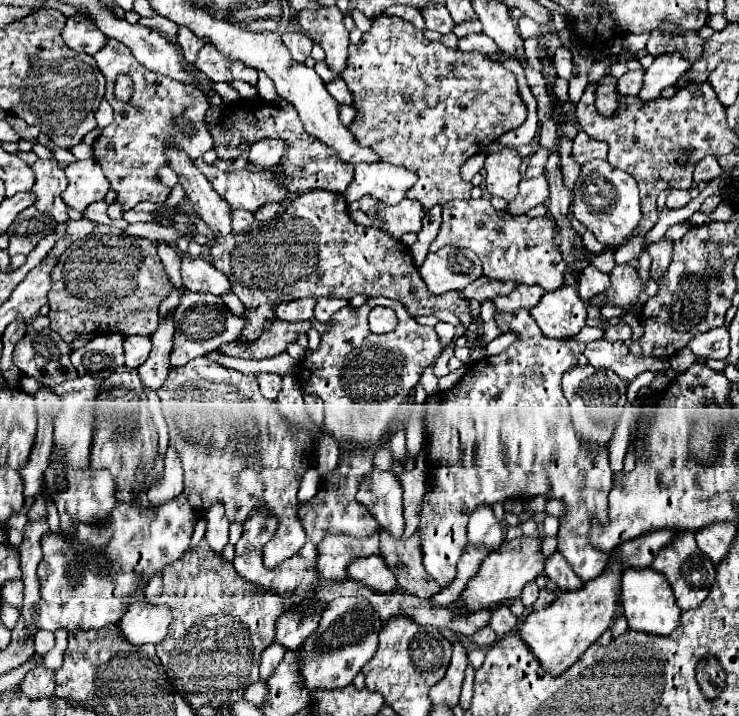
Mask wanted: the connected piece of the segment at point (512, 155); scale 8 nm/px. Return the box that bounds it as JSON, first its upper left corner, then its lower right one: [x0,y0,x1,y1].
[485,148,521,202]

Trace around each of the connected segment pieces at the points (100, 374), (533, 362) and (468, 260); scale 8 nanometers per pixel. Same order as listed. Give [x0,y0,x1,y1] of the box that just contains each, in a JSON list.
[[71,334,123,378],[419,310,613,588],[419,246,483,294]]

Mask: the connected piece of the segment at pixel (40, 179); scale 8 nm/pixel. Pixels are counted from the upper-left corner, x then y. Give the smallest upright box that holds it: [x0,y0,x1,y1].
[33,158,69,222]

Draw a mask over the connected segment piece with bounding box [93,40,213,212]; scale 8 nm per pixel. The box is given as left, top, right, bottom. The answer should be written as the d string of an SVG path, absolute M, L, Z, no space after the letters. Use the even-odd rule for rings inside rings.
M109 40L103 50L99 50L95 56L99 70L107 78L107 92L105 100L115 110L115 120L105 126L99 134L99 138L93 144L93 156L101 164L107 180L111 182L111 190L117 192L115 204L123 208L123 212L131 210L135 204L149 200L149 202L165 202L169 196L169 188L161 182L159 170L167 166L167 148L179 148L187 156L203 156L207 150L213 148L213 136L209 134L203 118L209 108L207 96L181 82L173 82L171 78L161 78L159 74L153 74L141 66L133 54L129 54L129 48L117 40ZM119 72L125 72L133 78L133 94L128 102L119 102L113 96L115 76ZM169 114L185 114L187 118L193 118L193 124L197 126L197 134L191 140L181 138L181 134L173 134L169 130Z

